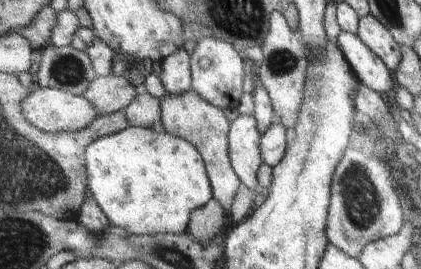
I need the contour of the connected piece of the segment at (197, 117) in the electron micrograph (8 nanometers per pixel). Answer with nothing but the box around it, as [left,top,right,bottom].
[162,91,244,214]

